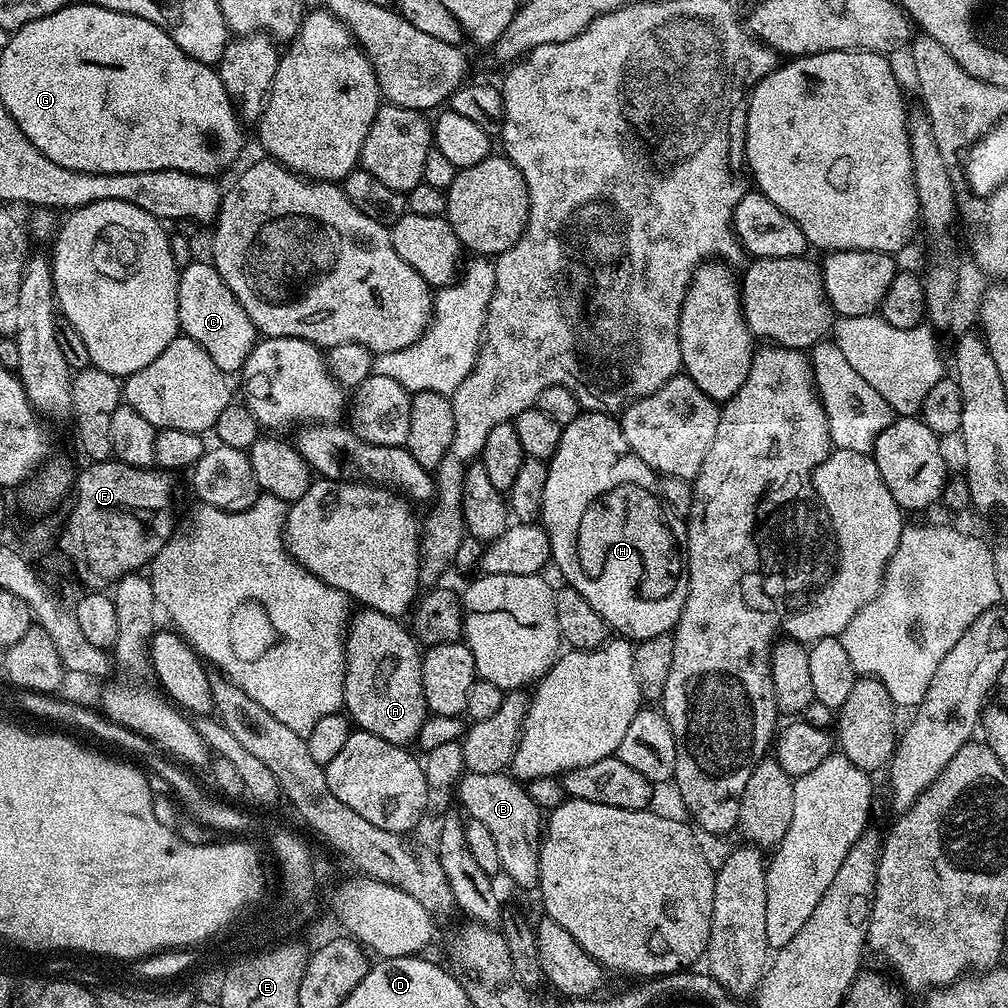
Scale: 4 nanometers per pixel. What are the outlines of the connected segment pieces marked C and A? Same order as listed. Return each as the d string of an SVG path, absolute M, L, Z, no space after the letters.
M193 259L192 263L183 265L179 269L180 285L178 286L178 318L180 332L189 336L214 361L218 370L229 374L241 371L246 358L256 345L258 333L254 322L250 322L250 314L242 310L242 302L234 298L234 290L218 274L218 270L211 262Z
M361 607L360 613L353 615L346 625L346 635L344 637L344 702L343 707L346 709L347 715L350 717L353 725L361 732L369 732L378 738L382 738L391 744L399 744L401 746L408 746L413 743L418 734L418 730L422 730L422 722L430 714L426 706L426 698L422 690L422 662L424 657L422 655L421 645L418 643L415 636L407 627L400 625L401 621L394 616L387 616L373 608Z

